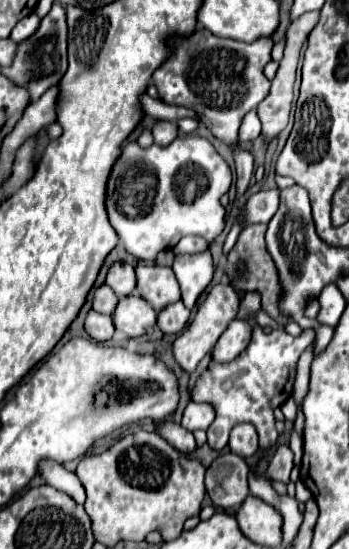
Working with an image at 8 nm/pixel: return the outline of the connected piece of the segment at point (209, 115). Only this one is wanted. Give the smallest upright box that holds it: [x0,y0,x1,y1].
[152,29,272,147]

